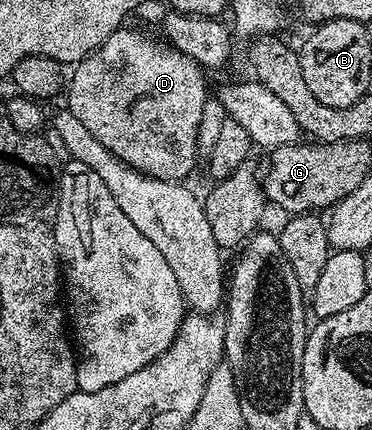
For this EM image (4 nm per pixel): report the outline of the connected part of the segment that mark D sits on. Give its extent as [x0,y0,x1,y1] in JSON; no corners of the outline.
[66,26,210,181]

